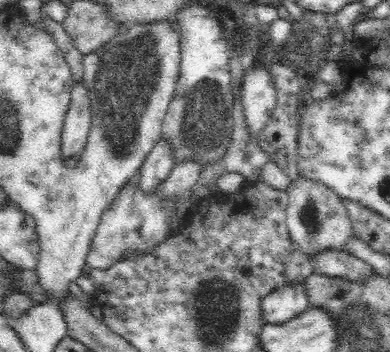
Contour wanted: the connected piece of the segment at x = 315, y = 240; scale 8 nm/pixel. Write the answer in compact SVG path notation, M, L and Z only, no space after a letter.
M299 175L288 185L288 227L292 239L300 244L304 253L310 255L329 248L345 249L351 238L350 221L348 220L343 198L324 182Z

